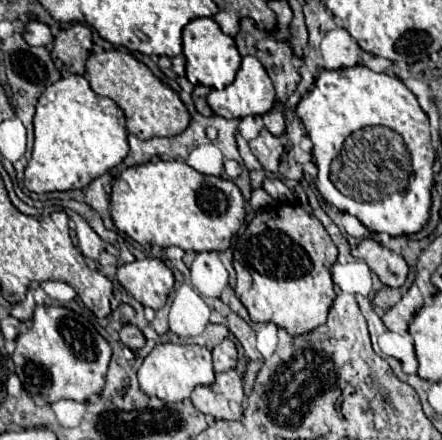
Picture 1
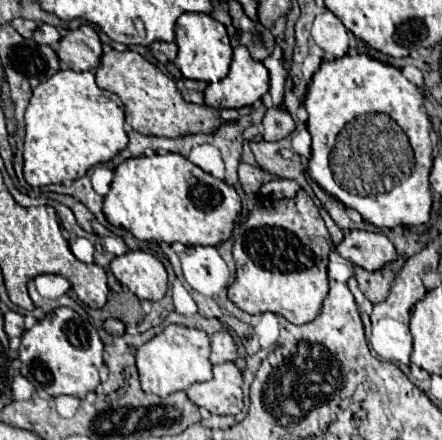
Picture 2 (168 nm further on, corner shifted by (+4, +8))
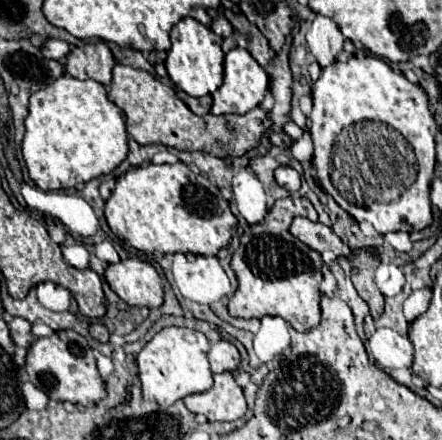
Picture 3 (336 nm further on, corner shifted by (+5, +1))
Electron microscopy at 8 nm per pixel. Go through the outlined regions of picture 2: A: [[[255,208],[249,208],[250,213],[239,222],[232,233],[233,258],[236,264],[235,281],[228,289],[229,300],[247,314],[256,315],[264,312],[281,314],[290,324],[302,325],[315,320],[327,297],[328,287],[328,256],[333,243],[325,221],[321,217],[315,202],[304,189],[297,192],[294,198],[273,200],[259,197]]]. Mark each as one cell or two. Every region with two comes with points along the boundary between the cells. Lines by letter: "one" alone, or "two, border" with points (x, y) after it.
A: one

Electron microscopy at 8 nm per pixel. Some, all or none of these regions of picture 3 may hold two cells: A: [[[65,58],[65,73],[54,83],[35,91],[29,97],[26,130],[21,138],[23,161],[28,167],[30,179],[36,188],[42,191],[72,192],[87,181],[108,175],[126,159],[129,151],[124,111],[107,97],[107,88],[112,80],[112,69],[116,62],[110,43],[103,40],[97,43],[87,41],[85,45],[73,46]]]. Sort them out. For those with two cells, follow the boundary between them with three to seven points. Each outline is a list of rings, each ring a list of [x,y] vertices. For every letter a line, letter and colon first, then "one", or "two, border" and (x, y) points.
A: two, border (65, 72), (80, 79), (93, 78), (106, 88)

